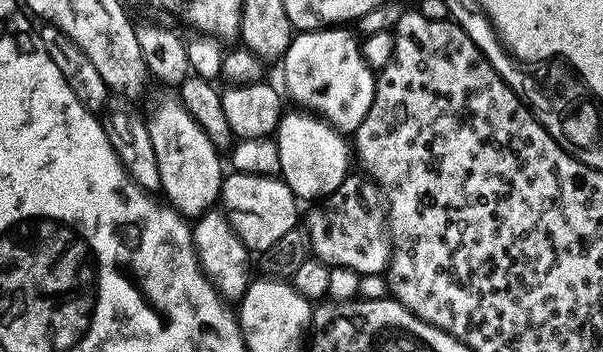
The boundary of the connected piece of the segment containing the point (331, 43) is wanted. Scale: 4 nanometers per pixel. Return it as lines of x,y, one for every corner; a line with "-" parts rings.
326,26
294,35
283,57
284,91
293,95
297,103
294,105
318,114
342,134
353,134
363,118
367,118
367,110
371,110
377,77
361,53
358,37
345,28
348,27

